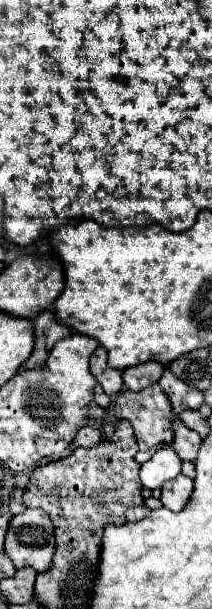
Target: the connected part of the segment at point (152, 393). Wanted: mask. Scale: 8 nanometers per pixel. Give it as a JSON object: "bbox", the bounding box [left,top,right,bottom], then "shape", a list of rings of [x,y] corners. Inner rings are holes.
{"bbox":[90,385,174,451],"shape":[[[150,385],[138,393],[132,393],[132,391],[122,393],[120,391],[116,401],[108,409],[102,409],[98,405],[90,405],[90,417],[92,417],[92,421],[98,421],[98,423],[116,423],[120,419],[130,421],[130,425],[134,427],[134,435],[136,435],[140,451],[148,451],[148,449],[158,447],[158,445],[170,447],[174,441],[174,431],[172,431],[174,411],[172,411],[168,397],[162,393],[160,385]]]}

